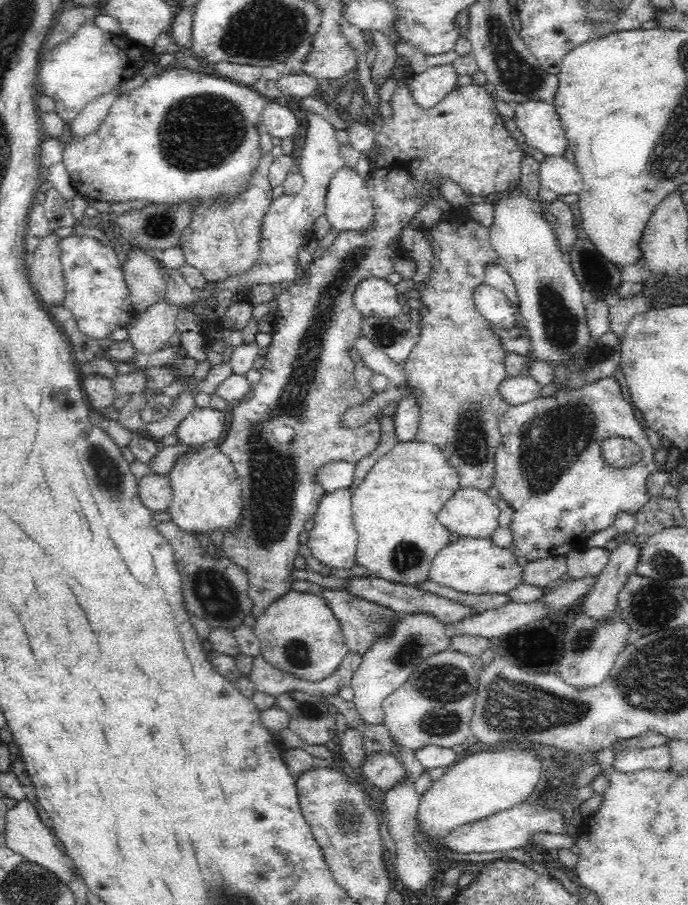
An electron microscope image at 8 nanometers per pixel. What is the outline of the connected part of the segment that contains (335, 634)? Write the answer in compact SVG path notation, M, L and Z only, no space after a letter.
M289 591L272 603L252 625L261 642L260 654L274 667L296 679L320 682L335 674L349 648L339 623L324 599Z

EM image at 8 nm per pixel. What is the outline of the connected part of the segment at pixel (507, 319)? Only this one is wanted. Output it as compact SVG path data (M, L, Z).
M482 283L472 293L476 310L493 328L512 328L517 322L518 310L503 292Z

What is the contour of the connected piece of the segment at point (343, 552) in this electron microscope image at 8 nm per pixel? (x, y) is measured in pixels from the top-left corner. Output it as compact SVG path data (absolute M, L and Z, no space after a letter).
M351 486L330 494L325 493L313 518L314 527L308 531L307 545L310 552L314 559L326 567L350 569L355 565L357 532L353 523L351 496Z

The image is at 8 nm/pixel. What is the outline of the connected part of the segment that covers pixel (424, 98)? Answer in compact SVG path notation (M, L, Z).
M453 63L428 67L423 74L414 74L408 82L418 106L430 109L438 105L458 87L459 75Z

